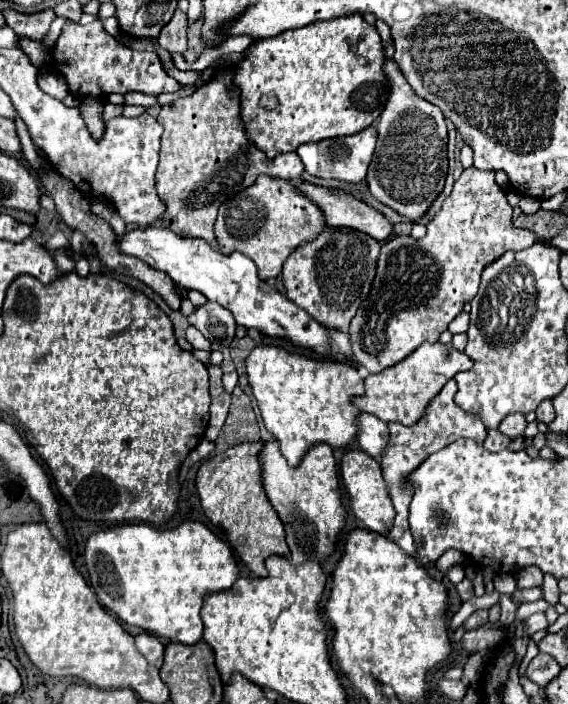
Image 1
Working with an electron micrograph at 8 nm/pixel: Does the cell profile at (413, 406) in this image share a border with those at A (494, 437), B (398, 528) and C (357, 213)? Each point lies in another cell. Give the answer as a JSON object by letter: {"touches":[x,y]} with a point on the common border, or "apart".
{"A":"apart","B":{"touches":[424,409]},"C":"apart"}

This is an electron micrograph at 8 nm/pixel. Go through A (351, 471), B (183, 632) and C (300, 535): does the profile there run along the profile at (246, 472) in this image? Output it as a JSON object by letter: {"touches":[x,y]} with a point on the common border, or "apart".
{"A":"apart","B":{"touches":[231,548]},"C":{"touches":[269,500]}}

